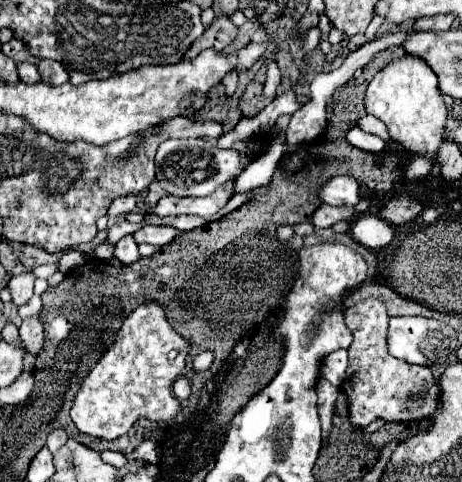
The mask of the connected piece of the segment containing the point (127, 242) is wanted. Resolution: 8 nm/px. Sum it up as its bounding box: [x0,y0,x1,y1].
[115,235,139,263]

